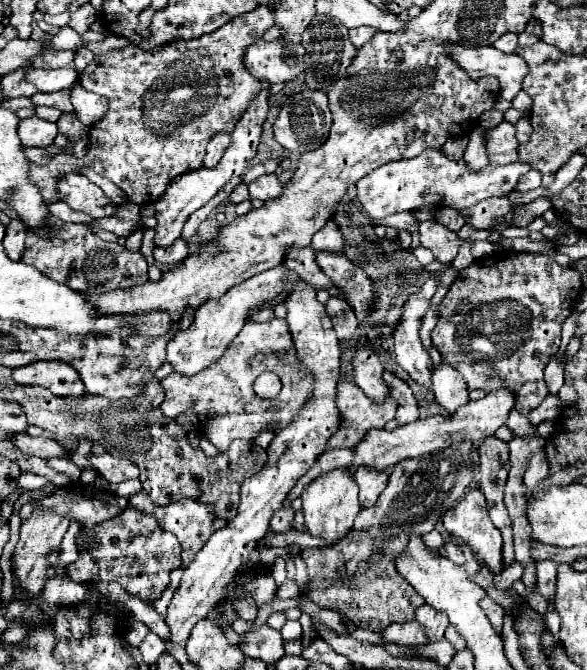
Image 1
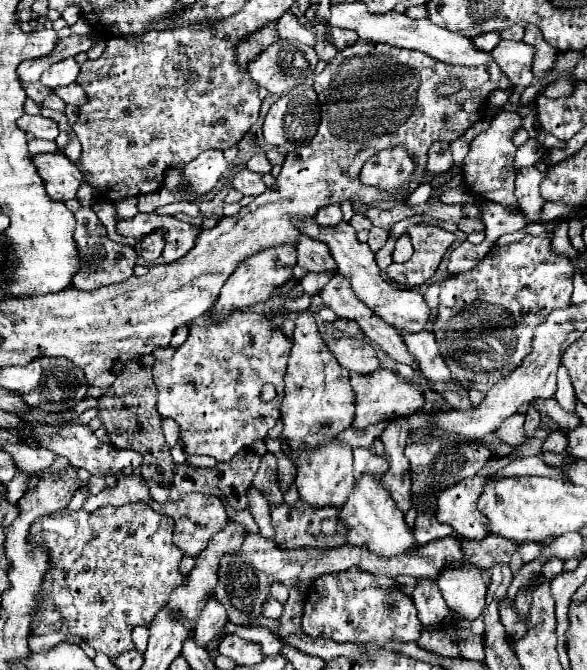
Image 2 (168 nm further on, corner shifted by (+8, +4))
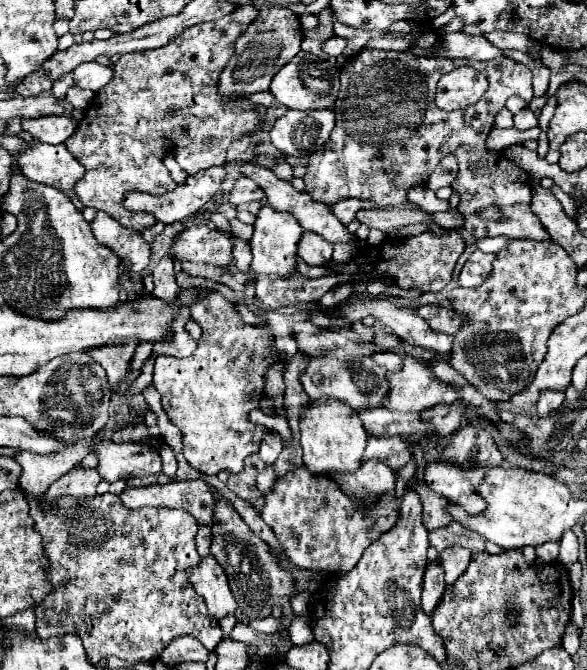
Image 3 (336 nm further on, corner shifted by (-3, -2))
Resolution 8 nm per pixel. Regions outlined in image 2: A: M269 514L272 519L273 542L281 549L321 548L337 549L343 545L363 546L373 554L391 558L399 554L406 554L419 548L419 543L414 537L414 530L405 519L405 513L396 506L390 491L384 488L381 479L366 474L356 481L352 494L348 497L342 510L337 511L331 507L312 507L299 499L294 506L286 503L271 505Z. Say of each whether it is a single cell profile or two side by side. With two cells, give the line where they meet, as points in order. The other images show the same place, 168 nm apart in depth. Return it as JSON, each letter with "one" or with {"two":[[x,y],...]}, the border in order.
{"A":{"two":[[339,511],[337,513],[337,521],[344,528],[345,544]]}}

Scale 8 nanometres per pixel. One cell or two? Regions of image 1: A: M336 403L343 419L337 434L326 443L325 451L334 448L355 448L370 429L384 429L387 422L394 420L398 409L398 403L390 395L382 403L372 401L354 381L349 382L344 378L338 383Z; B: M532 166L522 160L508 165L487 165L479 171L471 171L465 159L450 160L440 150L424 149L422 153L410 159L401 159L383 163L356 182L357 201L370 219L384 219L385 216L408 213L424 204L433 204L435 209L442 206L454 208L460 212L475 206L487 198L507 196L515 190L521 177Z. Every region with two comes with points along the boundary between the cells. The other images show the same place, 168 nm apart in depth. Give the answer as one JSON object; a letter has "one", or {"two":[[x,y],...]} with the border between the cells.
{"A":"one","B":"one"}

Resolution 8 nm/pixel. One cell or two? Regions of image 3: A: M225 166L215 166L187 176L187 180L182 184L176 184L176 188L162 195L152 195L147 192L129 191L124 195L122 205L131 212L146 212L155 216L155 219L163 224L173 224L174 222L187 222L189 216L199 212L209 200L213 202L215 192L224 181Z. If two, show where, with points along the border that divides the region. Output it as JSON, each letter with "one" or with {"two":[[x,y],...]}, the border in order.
{"A":"one"}

